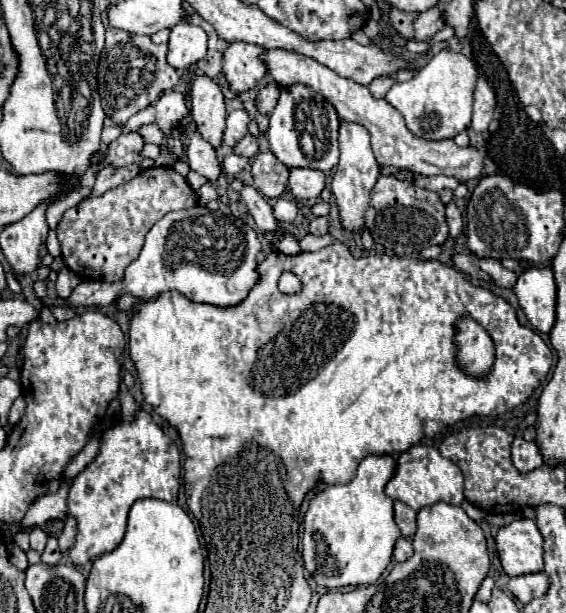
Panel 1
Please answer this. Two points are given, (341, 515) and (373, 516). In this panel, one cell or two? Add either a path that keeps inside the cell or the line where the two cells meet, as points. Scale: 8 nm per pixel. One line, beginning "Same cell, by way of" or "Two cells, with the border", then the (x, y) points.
Same cell, by way of (355, 522)

